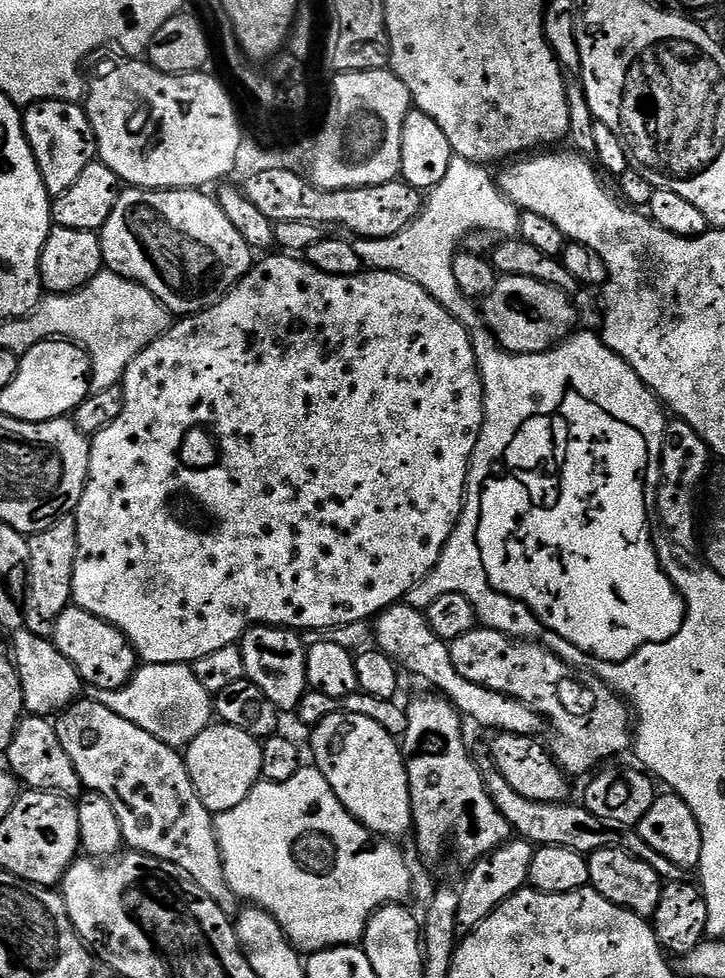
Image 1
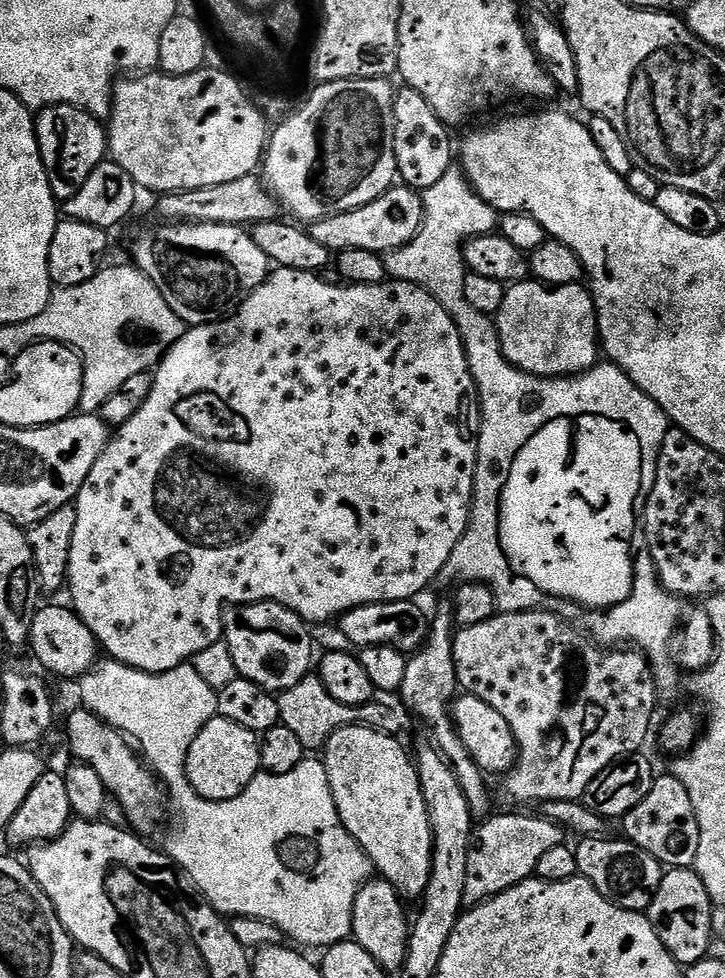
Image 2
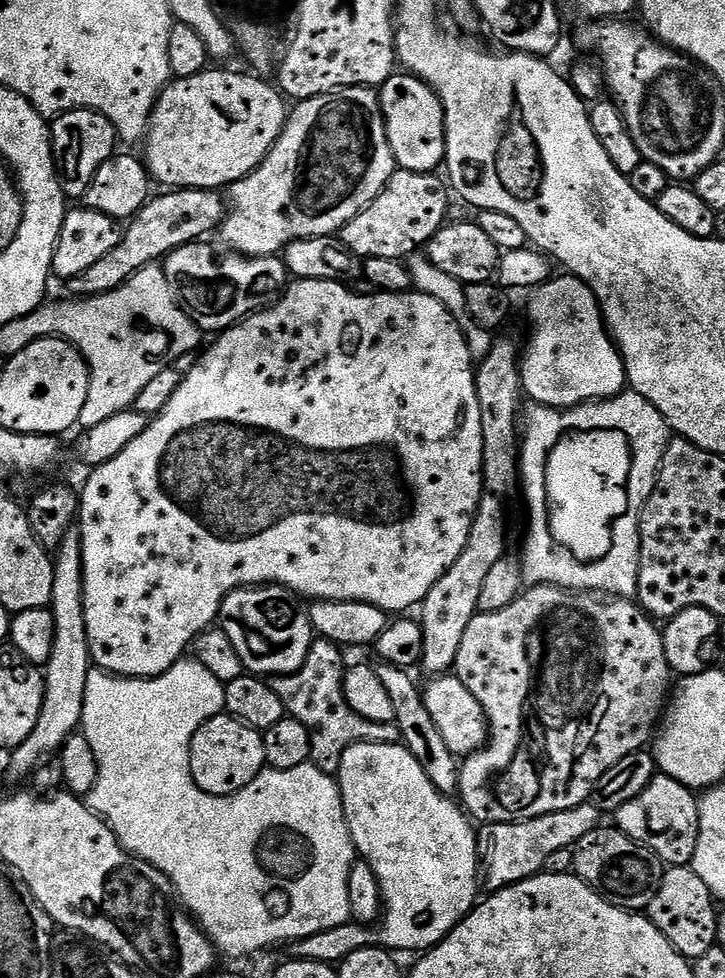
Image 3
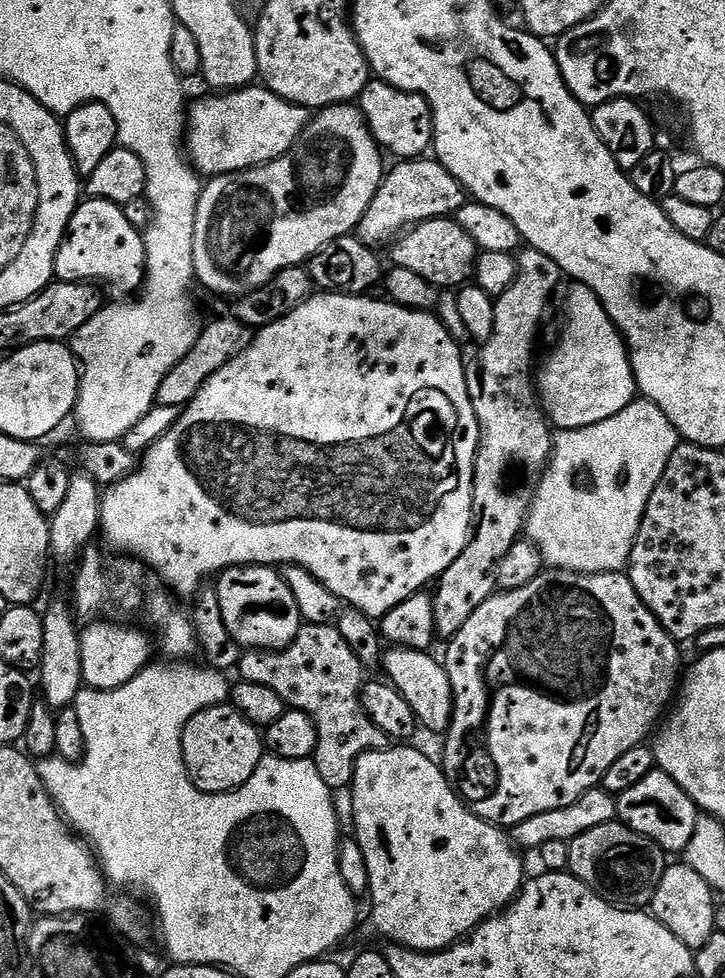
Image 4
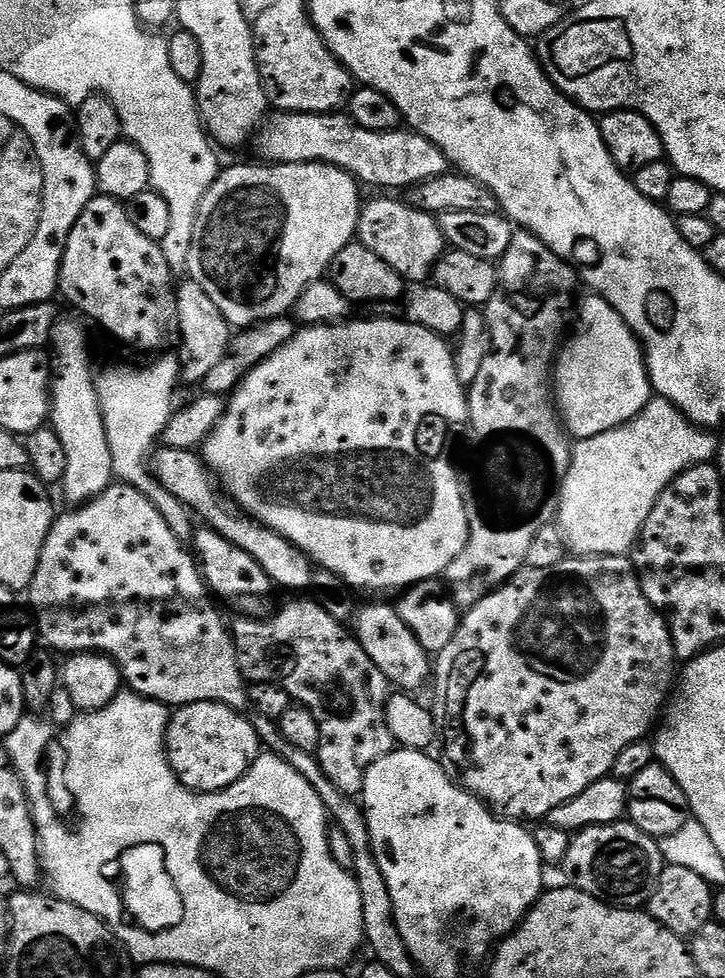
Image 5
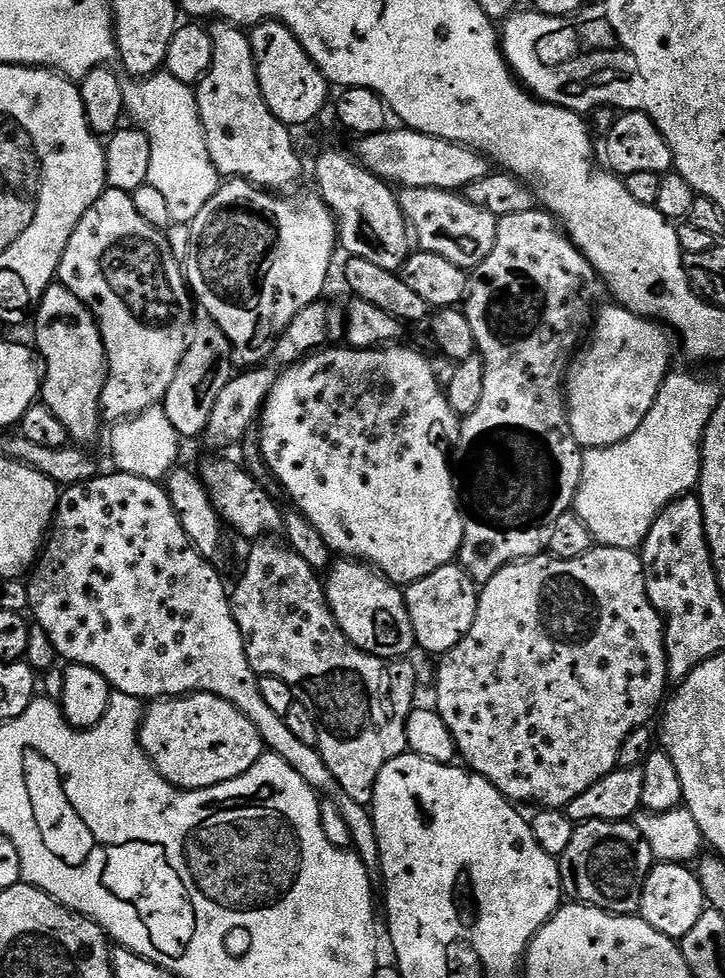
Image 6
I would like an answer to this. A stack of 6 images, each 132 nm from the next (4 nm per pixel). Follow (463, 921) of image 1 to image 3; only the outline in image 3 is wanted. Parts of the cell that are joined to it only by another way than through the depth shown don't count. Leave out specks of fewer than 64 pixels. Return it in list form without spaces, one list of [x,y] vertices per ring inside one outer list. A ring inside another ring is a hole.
[[[585,802],[570,810],[540,815],[534,819],[483,825],[477,831],[477,855],[482,863],[483,877],[484,874],[486,876],[485,887],[493,892],[539,875],[555,850],[575,847],[586,834],[599,827],[599,818],[602,816],[597,806]]]

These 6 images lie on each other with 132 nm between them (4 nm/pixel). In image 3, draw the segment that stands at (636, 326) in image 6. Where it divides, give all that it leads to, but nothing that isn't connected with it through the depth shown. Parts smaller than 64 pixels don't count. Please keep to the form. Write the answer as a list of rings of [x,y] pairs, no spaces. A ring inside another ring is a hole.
[[[560,274],[529,296],[532,333],[528,345],[523,345],[519,362],[520,387],[532,404],[563,410],[593,400],[608,400],[625,391],[624,359],[604,323],[600,303],[586,282],[571,274]]]

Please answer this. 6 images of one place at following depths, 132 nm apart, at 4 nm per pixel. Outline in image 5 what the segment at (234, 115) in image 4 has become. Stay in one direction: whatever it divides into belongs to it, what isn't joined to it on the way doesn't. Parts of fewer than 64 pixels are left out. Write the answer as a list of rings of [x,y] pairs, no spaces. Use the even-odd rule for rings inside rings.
[[[273,111],[265,119],[257,133],[254,145],[260,151],[261,161],[273,164],[336,164],[355,176],[361,185],[369,184],[372,188],[408,188],[415,189],[416,185],[438,178],[449,171],[450,165],[446,154],[430,138],[420,136],[411,130],[394,132],[375,132],[358,126],[351,115],[340,112],[323,112],[322,114],[302,114],[301,112]]]

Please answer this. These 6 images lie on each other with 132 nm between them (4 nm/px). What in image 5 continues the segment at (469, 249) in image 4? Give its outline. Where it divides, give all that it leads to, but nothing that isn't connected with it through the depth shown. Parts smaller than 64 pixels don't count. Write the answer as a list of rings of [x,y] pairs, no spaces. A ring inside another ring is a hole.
[[[372,200],[369,204],[367,201],[360,209],[355,239],[374,250],[374,254],[405,282],[424,282],[435,273],[436,263],[446,251],[446,241],[439,219],[419,206],[409,204],[400,200]]]

